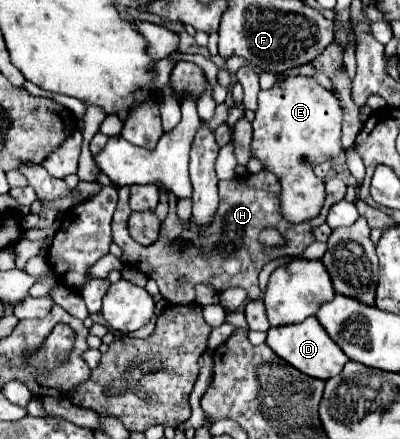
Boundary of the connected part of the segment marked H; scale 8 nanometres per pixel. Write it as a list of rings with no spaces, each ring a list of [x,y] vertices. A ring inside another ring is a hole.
[[[257,172],[257,174],[245,174],[243,178],[231,178],[219,182],[219,208],[213,216],[213,222],[209,226],[197,226],[191,220],[181,220],[177,216],[177,196],[169,194],[169,214],[161,224],[161,232],[157,242],[153,246],[141,246],[139,242],[133,242],[129,238],[127,220],[129,220],[129,186],[119,188],[119,204],[113,216],[113,242],[123,250],[121,264],[133,266],[153,278],[159,284],[161,296],[171,304],[193,304],[195,302],[195,286],[205,284],[213,288],[215,292],[225,292],[229,288],[243,288],[249,296],[249,300],[261,298],[259,288],[259,272],[261,268],[279,256],[301,256],[305,248],[315,240],[311,230],[325,222],[327,210],[339,202],[345,196],[345,182],[339,178],[331,178],[331,182],[325,182],[325,206],[321,214],[309,222],[287,222],[281,214],[281,184],[271,172]],[[265,228],[275,228],[285,244],[267,248],[259,242],[259,234]],[[185,278],[187,284],[179,288],[177,280]]]

